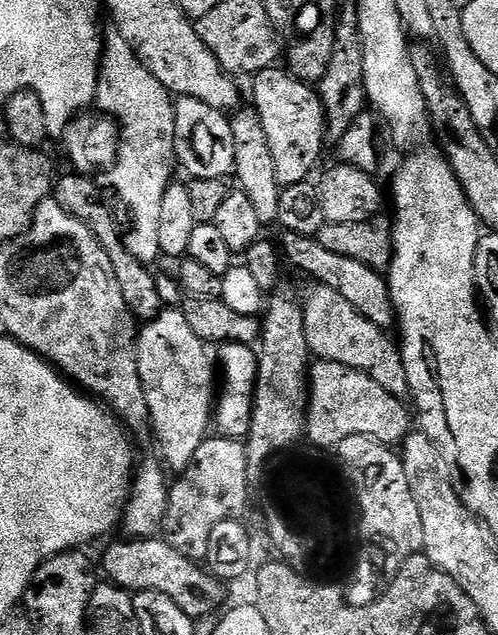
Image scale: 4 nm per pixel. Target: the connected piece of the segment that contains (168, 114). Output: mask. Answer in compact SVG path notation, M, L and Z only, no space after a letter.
M108 31L109 34L101 44L99 57L99 85L95 91L95 104L102 115L110 118L119 130L119 149L117 158L106 173L107 180L111 183L111 192L115 200L123 209L118 209L117 216L121 221L125 250L133 254L143 264L154 265L155 259L160 259L159 243L157 237L161 234L161 201L165 198L165 190L173 182L171 176L177 172L175 158L175 100L173 93L137 58L133 46L125 42L125 38L119 32Z

